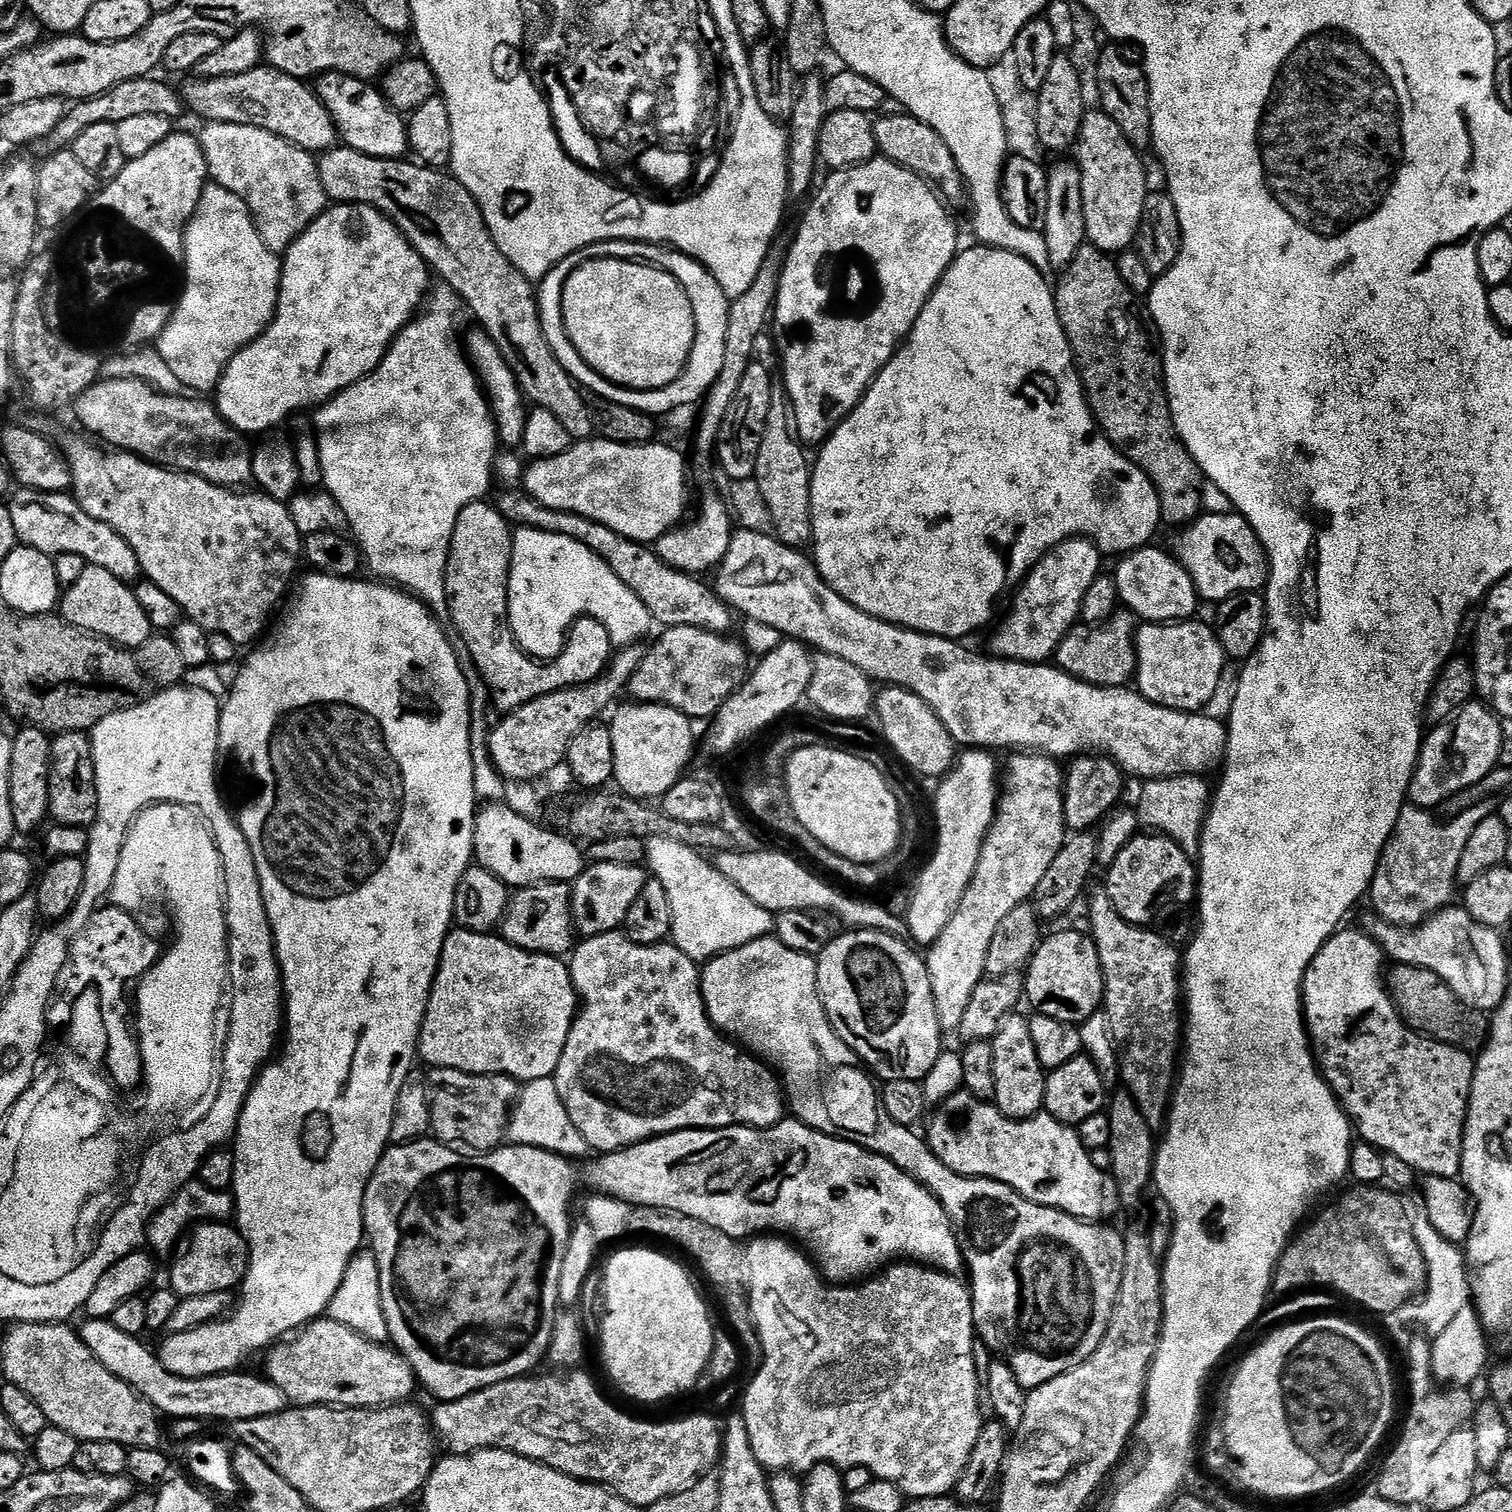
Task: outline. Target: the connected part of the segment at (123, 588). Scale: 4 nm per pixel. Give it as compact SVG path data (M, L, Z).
M87 566L81 578L69 588L63 589L58 612L67 624L73 624L83 632L90 632L101 640L110 640L125 649L134 650L154 635L146 611L138 604L135 591L125 581L114 578L110 570Z

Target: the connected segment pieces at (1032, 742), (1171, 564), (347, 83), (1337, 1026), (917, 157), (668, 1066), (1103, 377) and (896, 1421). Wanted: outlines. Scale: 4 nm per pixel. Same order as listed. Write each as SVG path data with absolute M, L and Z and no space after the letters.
M737 531L723 562L715 569L714 587L728 605L749 621L772 626L784 638L799 640L816 652L843 658L858 666L858 670L862 670L873 682L881 680L881 685L896 685L912 691L929 704L957 745L968 750L1027 750L1053 758L1075 758L1091 750L1108 756L1129 777L1141 776L1144 782L1165 780L1167 776L1215 773L1223 765L1224 751L1228 745L1228 730L1223 719L1215 720L1212 716L1204 716L1208 714L1183 712L1155 704L1128 686L1103 688L1097 684L1087 684L1085 680L1079 680L1077 676L1071 676L1048 662L1029 664L1027 660L979 656L963 648L960 640L929 636L926 632L900 628L897 624L879 620L838 595L820 577L815 563L809 557L807 560L804 554L783 544L775 535Z
M1145 546L1136 552L1119 557L1120 565L1114 571L1119 603L1133 616L1144 622L1183 622L1193 619L1196 607L1202 601L1192 576L1180 565L1175 555L1163 552L1157 546Z
M325 72L317 77L314 91L331 115L337 137L347 147L370 157L401 159L409 151L407 121L392 107L387 97L374 87L376 86L373 83L354 78L352 75Z
M1345 927L1336 931L1333 936L1318 950L1314 962L1304 975L1304 1019L1308 1025L1308 1039L1312 1045L1312 1051L1316 1063L1332 1091L1336 1093L1336 1099L1344 1105L1345 1112L1354 1121L1355 1131L1359 1139L1367 1144L1373 1144L1382 1152L1391 1156L1397 1156L1406 1166L1410 1166L1418 1174L1427 1176L1441 1176L1442 1178L1457 1179L1460 1175L1460 1163L1462 1162L1462 1146L1464 1145L1464 1123L1468 1117L1468 1099L1472 1093L1472 1074L1474 1060L1463 1048L1455 1048L1453 1044L1444 1044L1441 1040L1433 1040L1419 1032L1413 1032L1407 1024L1393 1000L1389 985L1386 983L1386 957L1384 949L1372 939L1367 931L1359 932L1356 928Z
M907 114L899 115L881 115L879 117L881 120L877 119L873 123L872 129L879 155L909 168L911 172L920 173L929 184L938 189L939 195L945 201L963 201L966 196L966 185L960 177L959 170L956 169L954 154L950 154L950 146L946 146L946 142L942 142L940 135L930 126L926 126L926 122Z
M623 931L603 932L597 936L581 939L575 945L570 956L570 971L572 985L576 987L580 1005L576 1018L572 1021L570 1034L566 1038L566 1046L562 1050L562 1058L556 1067L554 1079L558 1098L562 1098L562 1106L566 1106L566 1114L570 1114L570 1122L578 1126L578 1134L582 1134L589 1149L603 1154L616 1152L619 1148L628 1148L632 1144L641 1144L643 1140L651 1140L653 1136L665 1132L680 1132L683 1128L730 1128L733 1126L771 1128L772 1125L779 1124L785 1119L786 1096L782 1091L777 1073L753 1053L716 1031L711 1018L708 1017L708 1011L700 993L701 969L697 961L682 954L682 950L678 950L675 944L671 942L636 944L629 936L624 935Z
M1084 243L1078 250L1078 254L1074 254L1074 260L1070 262L1070 266L1063 269L1059 273L1060 281L1055 281L1054 295L1056 297L1056 309L1058 310L1058 318L1062 322L1062 330L1066 334L1066 338L1072 347L1072 356L1076 359L1076 368L1080 371L1080 381L1084 383L1084 394L1088 397L1088 404L1092 407L1092 416L1100 426L1101 432L1117 446L1122 446L1122 451L1128 459L1134 461L1142 471L1150 478L1150 482L1156 487L1156 493L1160 499L1160 514L1165 525L1180 524L1179 526L1187 526L1201 515L1204 507L1204 485L1206 477L1204 471L1198 466L1198 462L1190 454L1190 450L1182 442L1182 438L1176 432L1176 427L1172 421L1172 411L1168 405L1168 392L1164 389L1164 362L1162 359L1161 349L1152 341L1154 337L1154 325L1146 311L1145 305L1142 303L1141 297L1136 296L1130 290L1130 286L1126 286L1122 282L1122 278L1116 269L1116 261L1107 252L1103 252L1101 248L1095 248L1093 244Z
M760 1234L749 1243L753 1243L749 1248L747 1245L744 1252L748 1310L752 1314L754 1332L760 1335L760 1348L764 1351L764 1361L744 1392L742 1407L758 1462L765 1470L791 1470L796 1474L806 1474L815 1464L835 1464L841 1470L864 1466L870 1468L875 1479L899 1484L905 1497L925 1500L931 1496L949 1495L962 1478L970 1456L974 1454L974 1442L978 1442L982 1423L978 1406L980 1380L976 1376L976 1352L972 1348L972 1343L977 1343L978 1337L969 1285L965 1281L963 1284L955 1275L919 1262L896 1262L867 1282L855 1286L833 1286L820 1275L815 1263L795 1243L792 1245L787 1242L792 1243L784 1238L769 1238Z

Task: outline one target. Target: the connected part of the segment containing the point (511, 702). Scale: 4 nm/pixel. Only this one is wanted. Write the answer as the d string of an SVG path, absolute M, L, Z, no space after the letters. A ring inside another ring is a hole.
M475 500L462 510L462 514L458 514L446 566L450 624L456 627L465 650L472 655L472 660L476 663L475 671L486 682L491 703L500 714L513 712L542 694L550 694L563 688L574 688L577 684L588 684L591 680L598 679L614 655L614 645L610 634L606 634L606 626L602 626L602 622L598 622L593 616L582 616L572 625L564 641L564 648L553 660L534 660L520 649L512 628L508 625L508 571L512 568L513 535L513 525L505 520L497 507L484 500Z

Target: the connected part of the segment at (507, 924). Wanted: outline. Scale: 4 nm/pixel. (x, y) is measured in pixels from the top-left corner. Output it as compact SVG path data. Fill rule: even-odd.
M549 882L529 884L527 888L515 889L504 912L502 935L514 946L527 952L541 952L557 958L571 953L574 948L571 887L568 884Z

